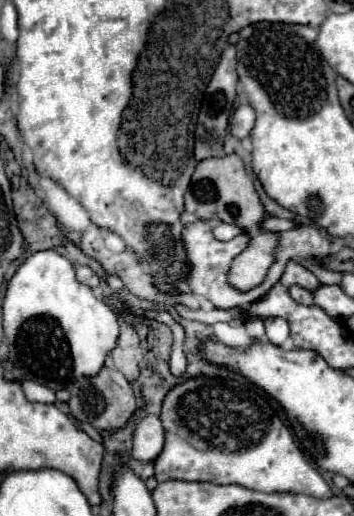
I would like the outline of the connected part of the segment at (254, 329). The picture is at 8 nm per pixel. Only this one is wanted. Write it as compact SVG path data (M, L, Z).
M252 319L252 321L246 321L246 331L250 335L250 339L260 339L260 341L266 341L266 333L264 333L264 321L262 319Z

